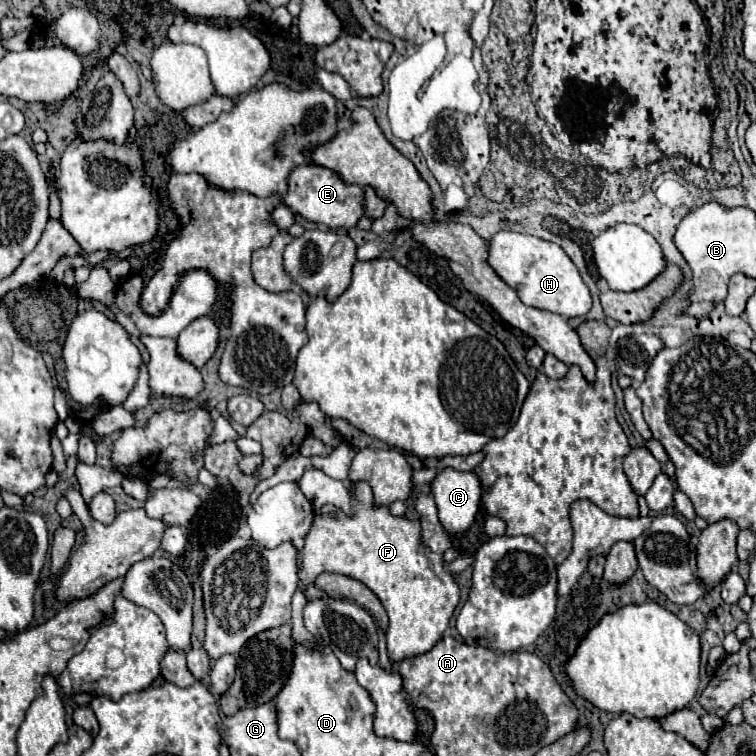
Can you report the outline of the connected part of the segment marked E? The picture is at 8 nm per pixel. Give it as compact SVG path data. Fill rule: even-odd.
M299 166L289 176L289 190L283 202L303 218L311 222L321 222L329 228L353 228L365 216L365 196L363 188L357 184L347 184L337 172L323 166Z

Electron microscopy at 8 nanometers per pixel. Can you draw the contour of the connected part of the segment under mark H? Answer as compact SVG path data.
M497 232L489 244L489 264L507 282L519 290L523 304L557 312L565 318L577 318L591 310L591 294L571 258L555 242L547 242L519 232Z

